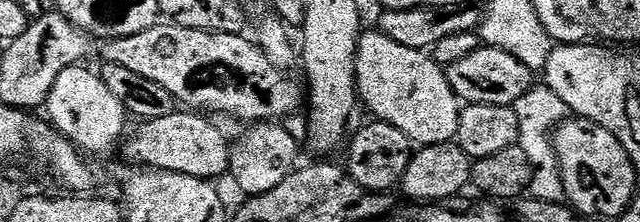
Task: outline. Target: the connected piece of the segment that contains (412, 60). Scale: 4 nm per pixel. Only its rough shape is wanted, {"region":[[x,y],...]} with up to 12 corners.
{"region":[[358,39],[358,97],[419,147],[453,143],[460,99],[425,50]]}

